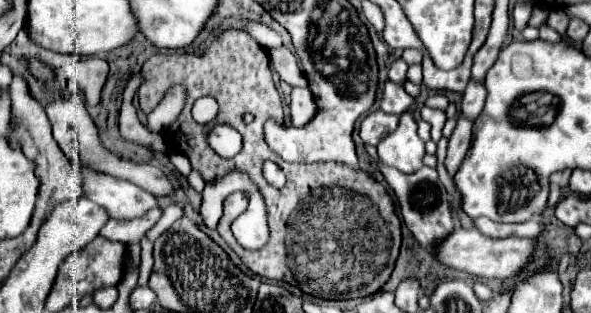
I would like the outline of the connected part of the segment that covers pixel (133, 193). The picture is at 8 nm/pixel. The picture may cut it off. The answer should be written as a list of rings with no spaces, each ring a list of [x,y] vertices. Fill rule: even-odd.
[[[82,169],[80,175],[84,195],[94,203],[104,205],[108,215],[118,221],[144,217],[150,209],[158,207],[158,199],[152,193],[140,189],[130,181],[116,179],[104,173],[94,173],[88,169]]]

